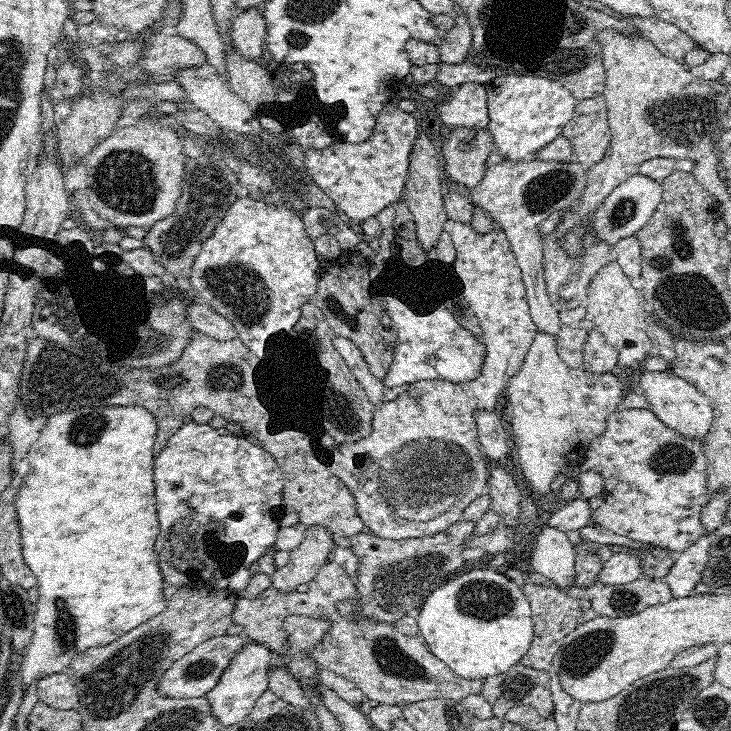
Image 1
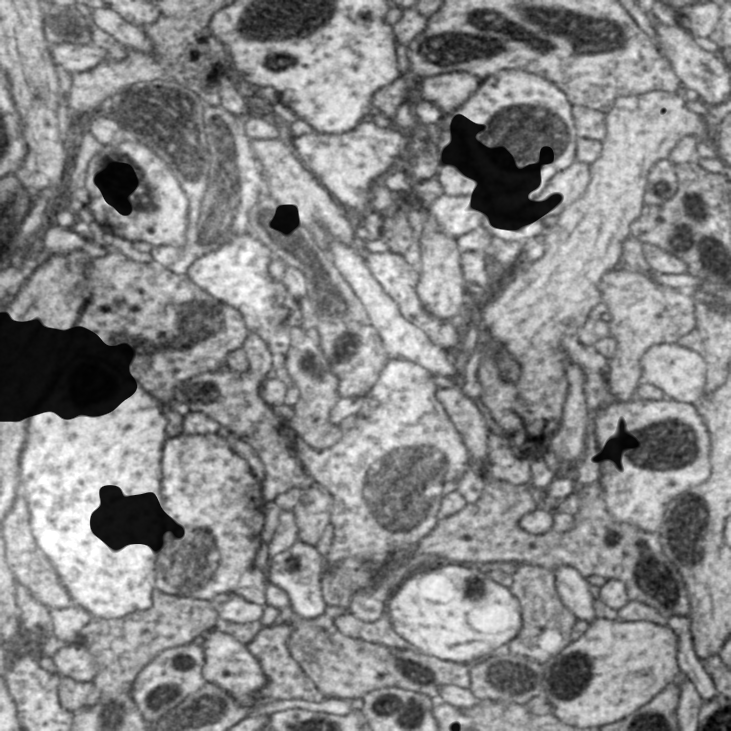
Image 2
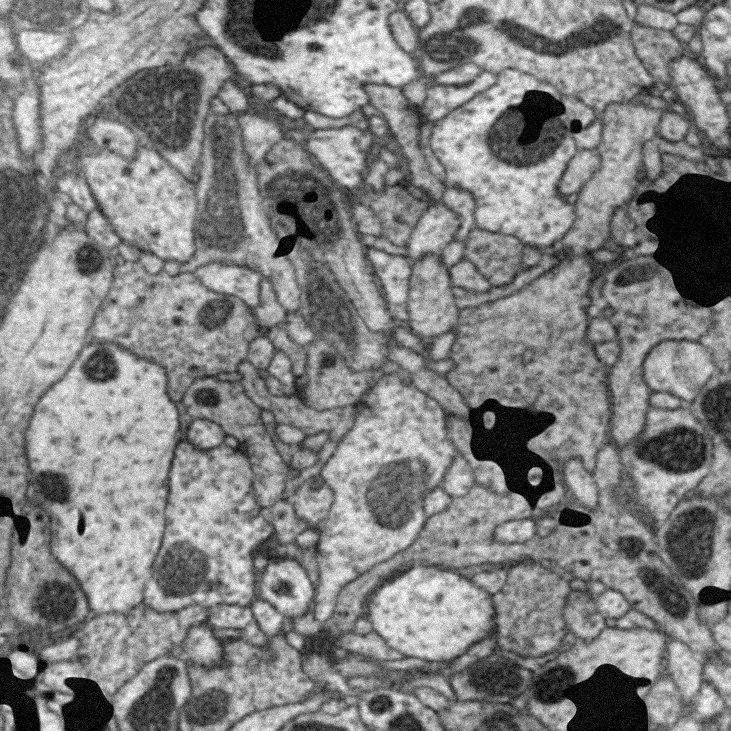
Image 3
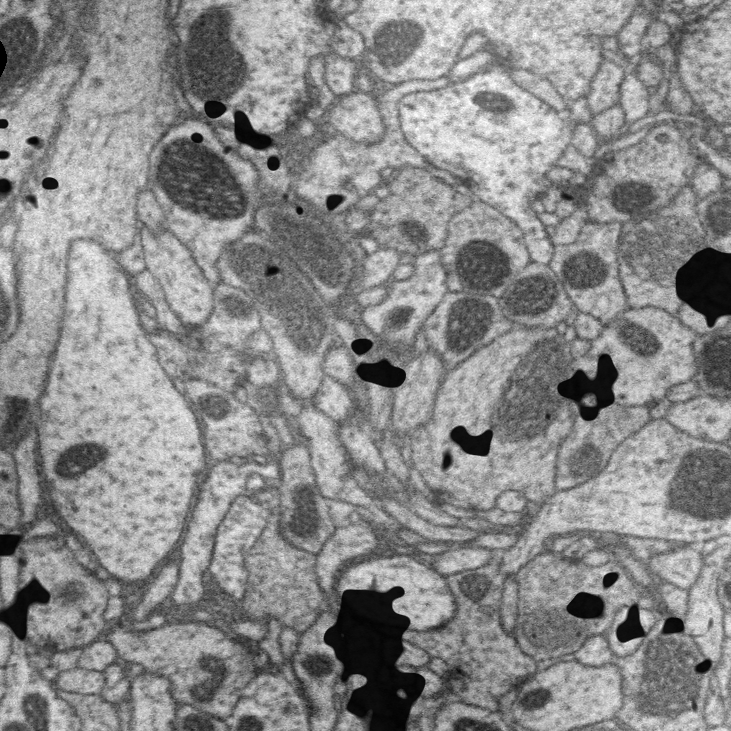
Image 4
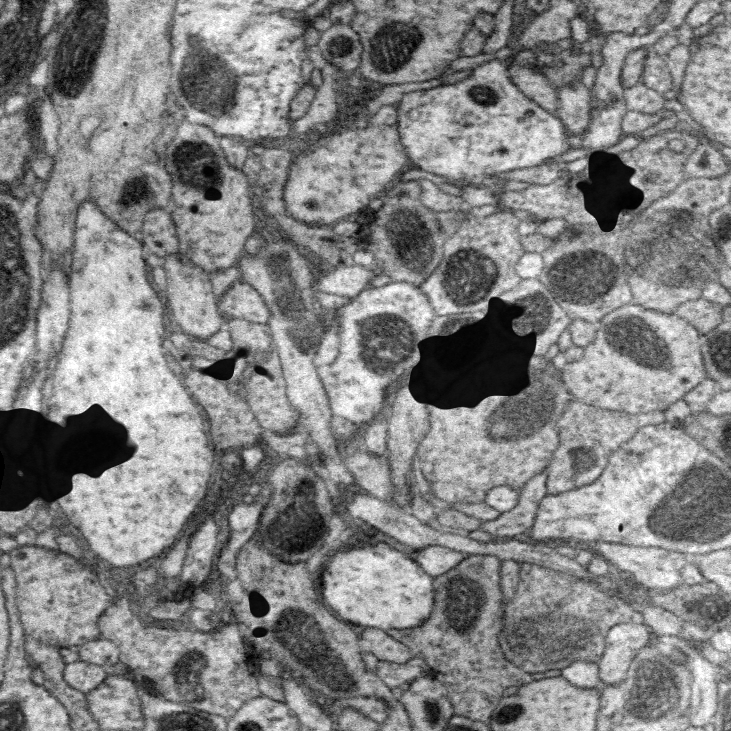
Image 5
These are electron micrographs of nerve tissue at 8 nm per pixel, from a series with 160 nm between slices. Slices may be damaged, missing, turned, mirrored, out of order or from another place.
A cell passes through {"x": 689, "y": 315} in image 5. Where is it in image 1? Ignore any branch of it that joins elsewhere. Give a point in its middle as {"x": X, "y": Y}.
{"x": 712, "y": 368}

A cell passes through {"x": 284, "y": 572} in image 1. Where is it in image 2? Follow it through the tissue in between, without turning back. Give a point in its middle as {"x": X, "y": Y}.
{"x": 313, "y": 514}

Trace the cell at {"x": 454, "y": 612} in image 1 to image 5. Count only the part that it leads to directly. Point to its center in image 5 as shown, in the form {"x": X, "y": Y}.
{"x": 378, "y": 588}

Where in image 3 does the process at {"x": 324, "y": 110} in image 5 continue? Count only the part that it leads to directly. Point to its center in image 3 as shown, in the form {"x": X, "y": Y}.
{"x": 405, "y": 120}

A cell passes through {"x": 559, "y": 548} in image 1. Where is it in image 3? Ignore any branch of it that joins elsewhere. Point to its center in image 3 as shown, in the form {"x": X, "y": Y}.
{"x": 583, "y": 618}

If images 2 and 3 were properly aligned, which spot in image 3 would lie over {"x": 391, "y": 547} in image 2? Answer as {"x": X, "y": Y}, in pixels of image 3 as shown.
{"x": 385, "y": 549}

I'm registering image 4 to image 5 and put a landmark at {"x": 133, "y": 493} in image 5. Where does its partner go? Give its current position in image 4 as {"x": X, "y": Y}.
{"x": 139, "y": 491}

